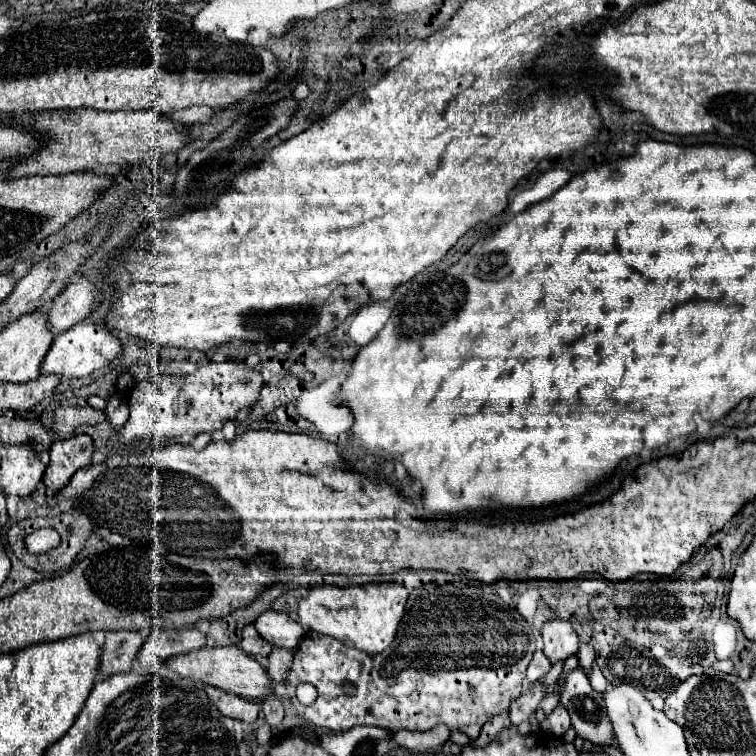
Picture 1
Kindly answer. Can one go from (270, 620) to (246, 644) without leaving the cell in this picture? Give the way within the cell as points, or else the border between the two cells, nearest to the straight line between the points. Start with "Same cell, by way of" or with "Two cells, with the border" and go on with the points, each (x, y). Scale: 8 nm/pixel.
Two cells, with the border (254, 624), (259, 635), (265, 641), (268, 641), (273, 649)

